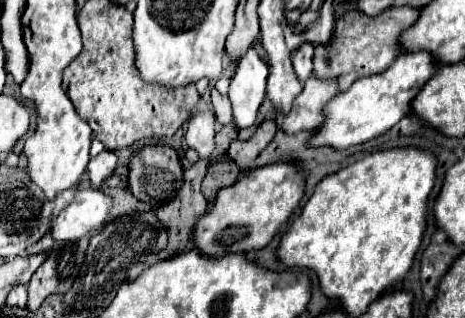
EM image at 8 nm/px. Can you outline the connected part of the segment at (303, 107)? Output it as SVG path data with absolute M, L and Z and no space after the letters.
M309 77L303 85L303 93L295 99L287 115L277 113L275 121L285 133L297 133L303 129L317 129L325 121L325 105L339 93L337 81L325 81Z

